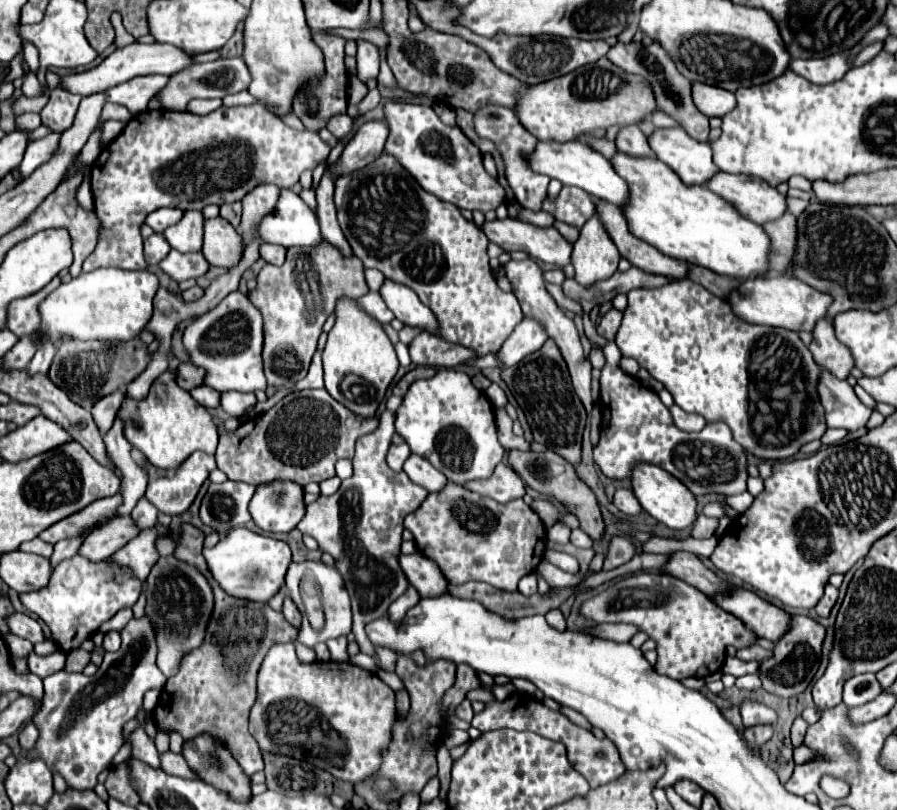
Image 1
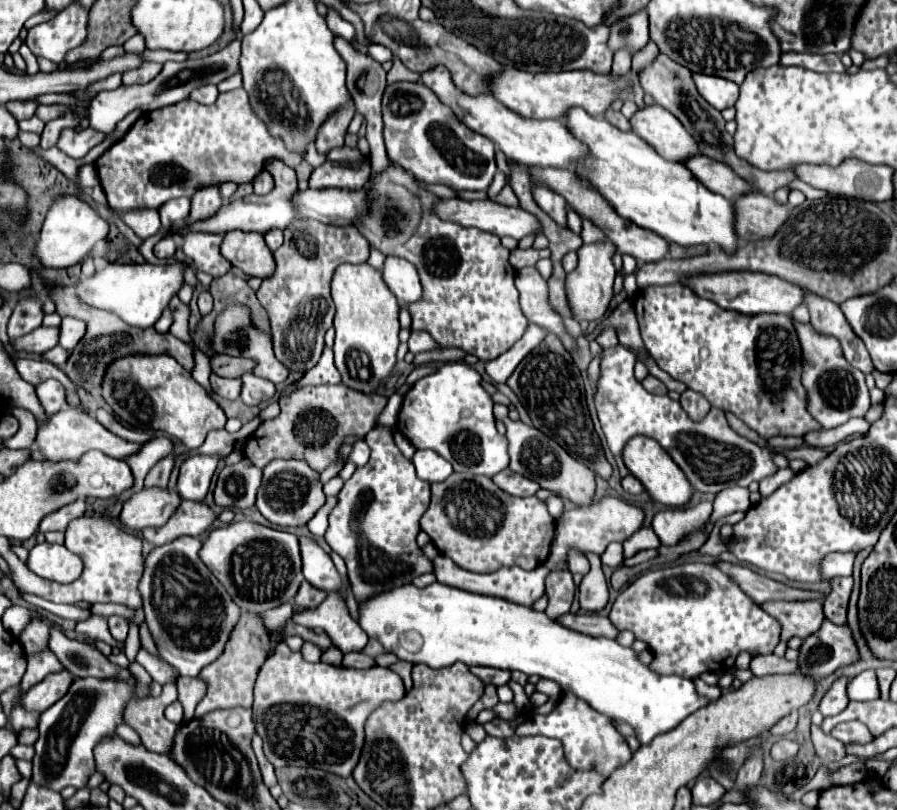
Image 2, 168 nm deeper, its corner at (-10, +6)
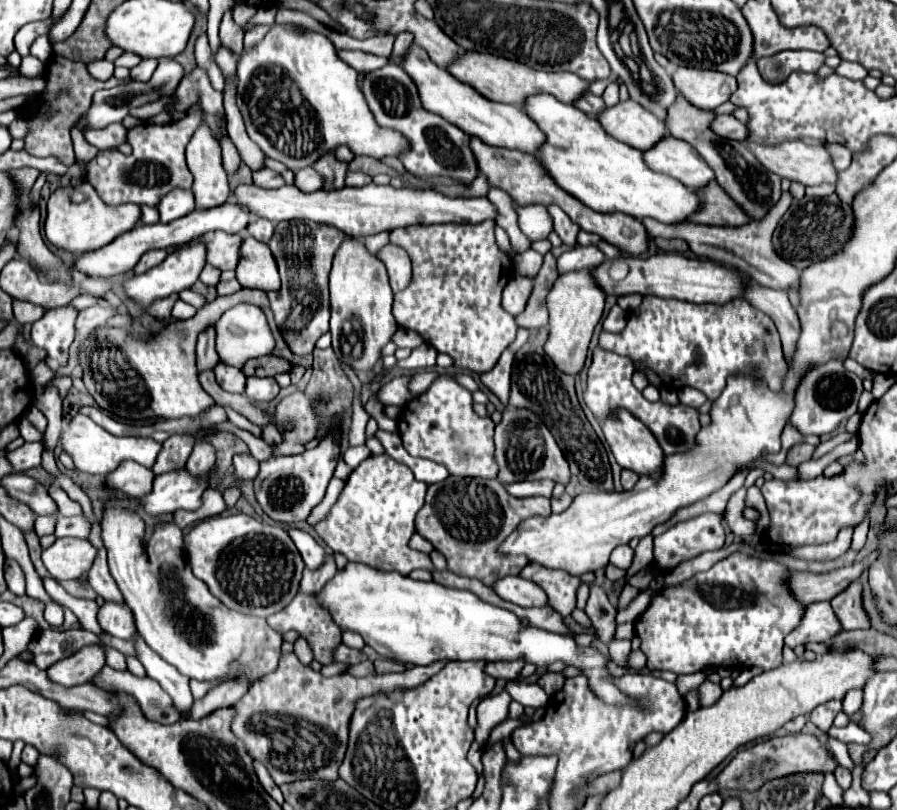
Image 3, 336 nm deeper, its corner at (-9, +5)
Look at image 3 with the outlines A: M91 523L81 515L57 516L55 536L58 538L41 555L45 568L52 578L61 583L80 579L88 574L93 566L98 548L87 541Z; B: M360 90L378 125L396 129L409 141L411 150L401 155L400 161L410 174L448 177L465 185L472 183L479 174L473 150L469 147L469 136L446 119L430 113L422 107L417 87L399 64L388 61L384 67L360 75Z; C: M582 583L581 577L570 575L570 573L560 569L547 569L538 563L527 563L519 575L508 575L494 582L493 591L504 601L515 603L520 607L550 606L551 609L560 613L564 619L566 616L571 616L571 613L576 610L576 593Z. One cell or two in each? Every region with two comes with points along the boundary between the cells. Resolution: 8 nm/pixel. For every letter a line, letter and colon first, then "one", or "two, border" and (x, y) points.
A: two, border (58, 538), (74, 536), (86, 539)
B: one
C: two, border (518, 575), (535, 582), (547, 596), (549, 605)

